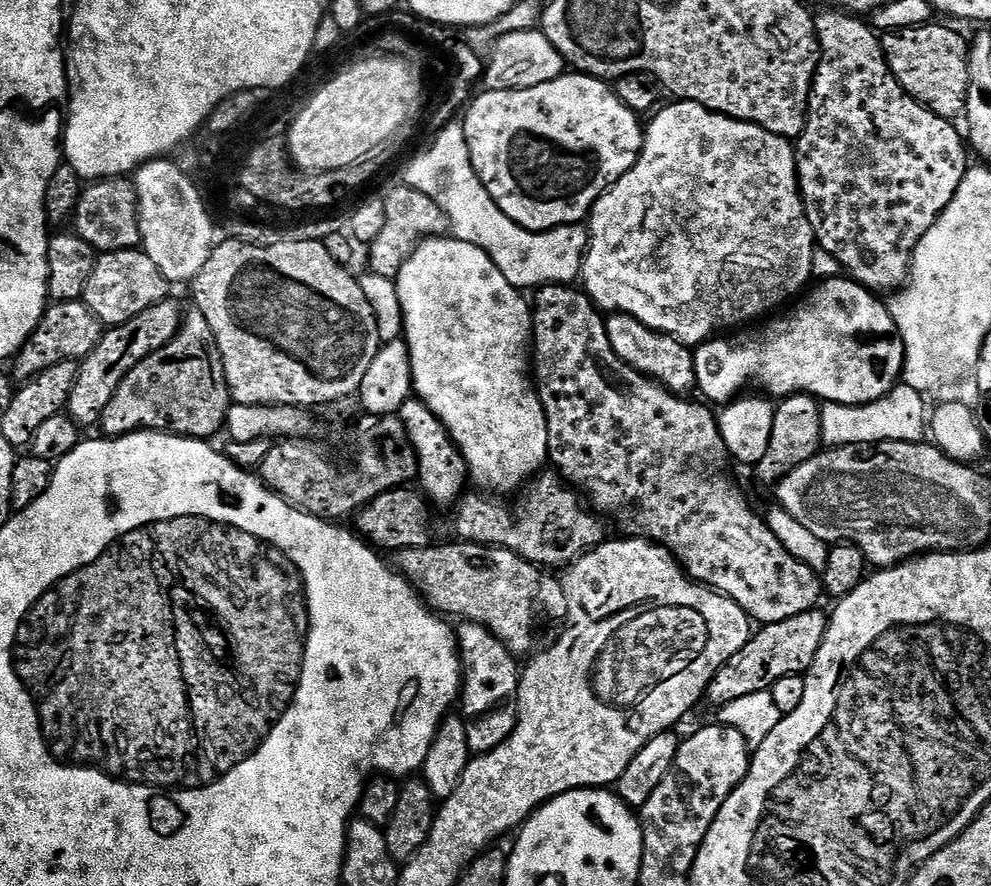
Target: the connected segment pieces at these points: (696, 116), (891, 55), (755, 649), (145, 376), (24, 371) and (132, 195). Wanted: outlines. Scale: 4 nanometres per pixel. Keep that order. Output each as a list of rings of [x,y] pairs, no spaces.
[[[676,100],[671,103],[665,103],[649,119],[653,119],[649,124],[647,121],[644,148],[634,166],[626,174],[622,174],[622,178],[618,178],[614,186],[610,186],[599,196],[587,217],[588,252],[584,255],[584,265],[580,268],[580,280],[583,291],[601,313],[629,316],[642,322],[642,326],[672,336],[678,342],[699,346],[717,334],[751,325],[783,309],[789,302],[795,301],[809,287],[808,280],[813,279],[812,259],[818,251],[818,245],[814,230],[810,226],[810,218],[800,197],[800,183],[796,177],[796,149],[793,141],[787,140],[785,136],[770,134],[770,130],[762,130],[762,126],[757,124],[742,122],[706,110],[706,106],[698,102]]]
[[[936,23],[883,33],[884,57],[900,85],[915,100],[934,114],[956,118],[964,112],[964,99],[968,93],[969,41],[963,40],[954,29]]]
[[[817,606],[811,608],[806,614],[794,614],[794,618],[786,618],[786,622],[766,624],[759,630],[753,631],[746,646],[742,646],[742,650],[738,650],[738,654],[734,654],[734,658],[730,658],[730,662],[726,662],[726,666],[722,666],[718,674],[714,674],[706,693],[707,703],[712,703],[713,709],[718,710],[726,706],[726,702],[735,702],[738,698],[743,698],[748,694],[757,694],[759,691],[769,691],[779,679],[787,676],[803,677],[811,668],[814,658],[818,658],[822,638],[826,638],[829,613],[823,612],[822,609],[823,607]]]
[[[195,306],[189,307],[183,313],[182,323],[178,334],[162,350],[142,358],[126,378],[114,390],[114,398],[110,398],[110,406],[102,410],[98,428],[108,438],[128,436],[132,432],[155,430],[158,432],[171,432],[178,436],[188,436],[192,440],[211,441],[228,423],[228,409],[234,401],[228,383],[226,382],[226,370],[222,366],[222,354],[216,345],[214,330],[210,330],[210,322],[206,322],[206,314]]]
[[[83,299],[49,303],[40,327],[32,335],[28,345],[14,358],[17,376],[15,379],[27,382],[42,374],[42,370],[50,370],[50,366],[58,366],[58,362],[85,360],[94,350],[94,346],[98,346],[105,331],[105,325],[101,324],[97,316],[84,305]]]
[[[122,176],[89,183],[80,193],[74,213],[74,232],[90,244],[97,253],[140,248],[140,211],[135,183]]]

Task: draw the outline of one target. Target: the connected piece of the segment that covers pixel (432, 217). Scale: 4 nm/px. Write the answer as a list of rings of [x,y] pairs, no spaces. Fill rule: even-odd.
[[[399,186],[389,196],[383,197],[386,210],[386,222],[382,224],[382,231],[378,238],[367,245],[368,268],[382,278],[395,280],[402,266],[410,258],[412,251],[417,248],[421,240],[433,236],[442,236],[449,231],[448,219],[444,217],[443,210],[434,203],[426,194],[407,186]]]

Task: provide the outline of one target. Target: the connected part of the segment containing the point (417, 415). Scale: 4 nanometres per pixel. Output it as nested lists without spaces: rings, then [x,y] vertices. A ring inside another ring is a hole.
[[[419,398],[408,399],[400,407],[398,415],[406,426],[406,434],[410,438],[412,449],[416,451],[418,484],[421,484],[419,487],[422,489],[423,495],[433,505],[455,505],[465,491],[464,483],[469,483],[470,477],[468,464],[448,433],[448,427]]]

